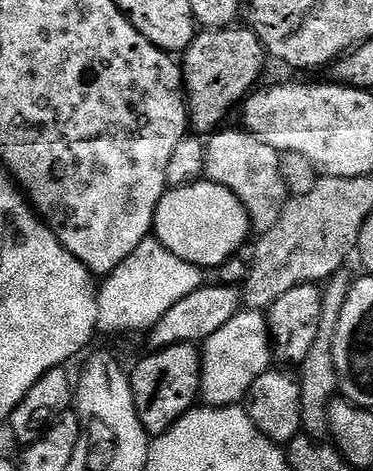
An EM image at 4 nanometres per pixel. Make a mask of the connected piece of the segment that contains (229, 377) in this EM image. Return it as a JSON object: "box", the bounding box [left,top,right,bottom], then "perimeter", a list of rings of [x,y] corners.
{"box":[200,311,271,409],"perimeter":[[[240,311],[231,323],[219,327],[211,339],[200,346],[201,350],[201,395],[206,406],[218,409],[224,405],[241,405],[247,391],[259,375],[271,367],[269,322],[261,311]]]}

